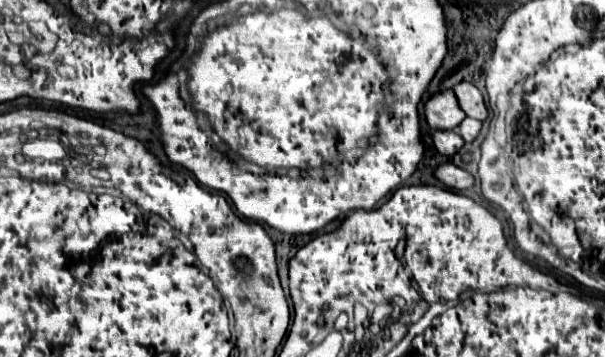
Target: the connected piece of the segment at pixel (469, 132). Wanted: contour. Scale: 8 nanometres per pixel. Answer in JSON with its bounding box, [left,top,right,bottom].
[460,117,482,143]

